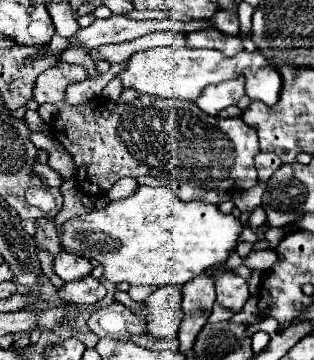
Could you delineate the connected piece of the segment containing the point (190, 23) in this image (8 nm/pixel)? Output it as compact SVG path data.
M111 16L107 20L95 20L91 26L81 28L77 38L71 40L71 46L81 44L85 50L99 48L103 44L121 44L135 40L139 36L157 32L157 30L171 30L171 32L195 32L213 28L213 22L203 20L177 20L177 18L165 18L165 20L131 20L127 16Z

